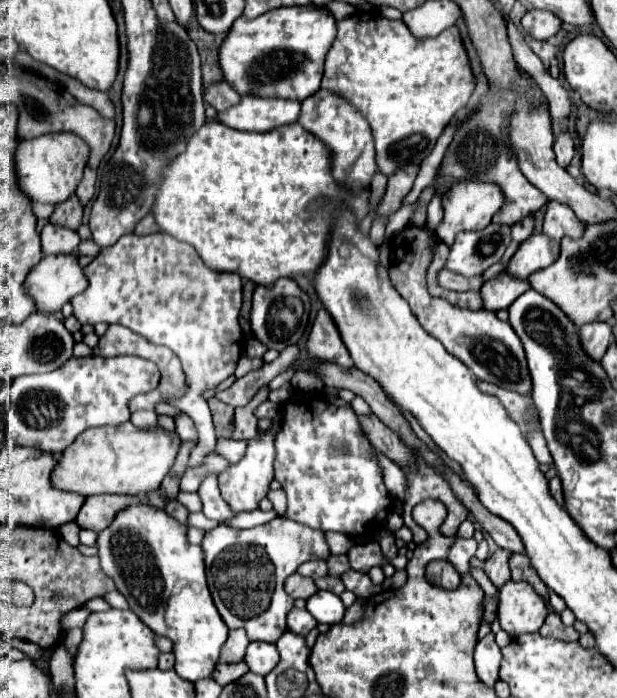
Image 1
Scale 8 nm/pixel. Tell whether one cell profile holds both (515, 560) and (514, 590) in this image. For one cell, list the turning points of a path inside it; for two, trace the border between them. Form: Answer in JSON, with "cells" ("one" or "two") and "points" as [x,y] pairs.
{"cells":"two","points":[[511,578],[514,581],[530,583],[534,591],[544,598]]}

